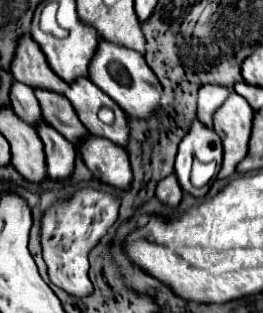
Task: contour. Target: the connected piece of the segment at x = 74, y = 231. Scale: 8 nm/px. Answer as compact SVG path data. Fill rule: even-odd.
M96 189L78 191L68 203L52 207L42 219L42 255L48 265L50 281L74 297L86 297L94 291L88 277L88 251L102 239L118 219L120 201ZM54 221L54 223L52 223Z

